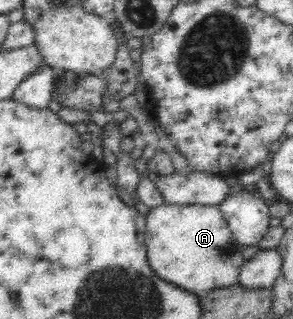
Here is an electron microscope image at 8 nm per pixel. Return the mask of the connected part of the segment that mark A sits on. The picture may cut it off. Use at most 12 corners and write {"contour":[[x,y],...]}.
{"contour":[[218,206],[145,215],[150,270],[201,297],[237,285],[243,246]]}

